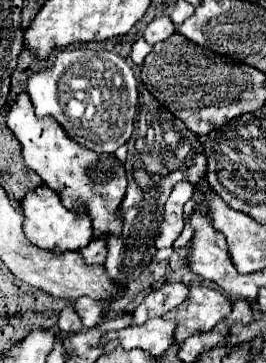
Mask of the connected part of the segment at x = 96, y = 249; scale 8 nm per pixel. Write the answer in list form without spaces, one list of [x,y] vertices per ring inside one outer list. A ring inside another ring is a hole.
[[[96,238],[86,248],[82,248],[80,254],[84,256],[84,260],[88,264],[104,264],[104,260],[106,260],[106,246],[108,244],[106,244],[104,238]]]

